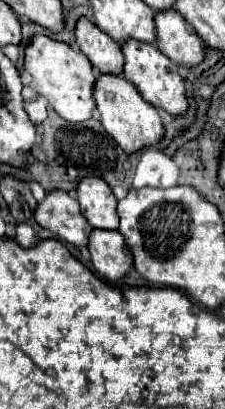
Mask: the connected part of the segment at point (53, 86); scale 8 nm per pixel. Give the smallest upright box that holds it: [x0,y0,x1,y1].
[24,34,96,124]

